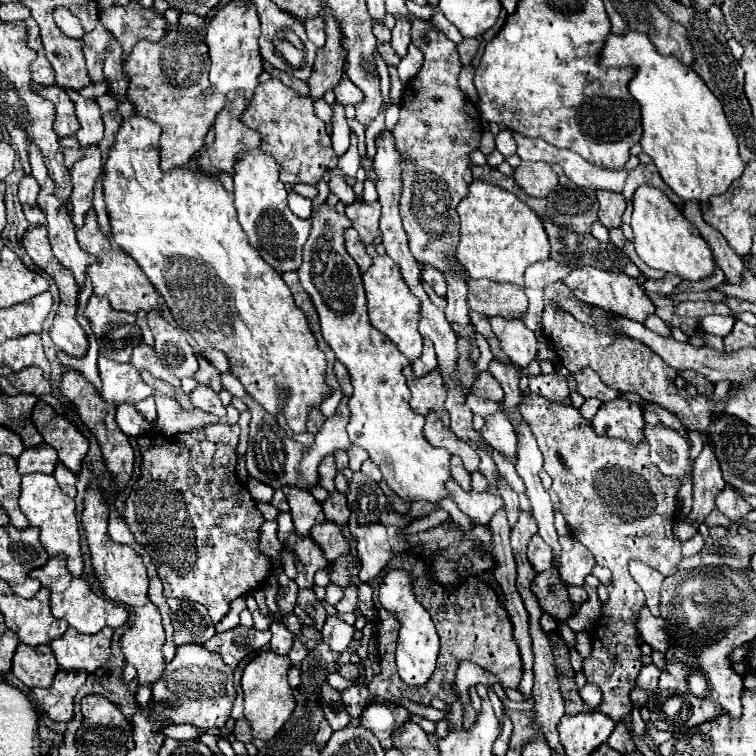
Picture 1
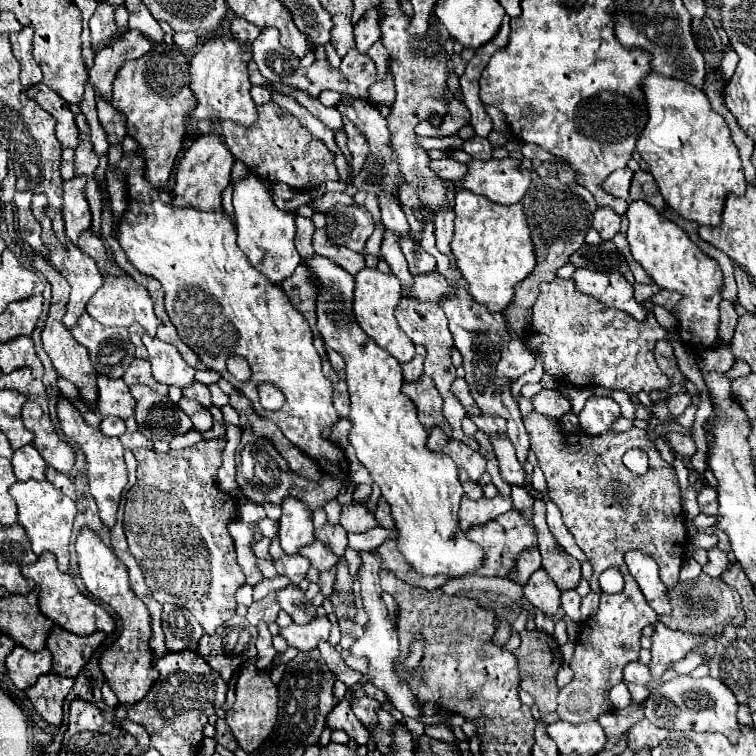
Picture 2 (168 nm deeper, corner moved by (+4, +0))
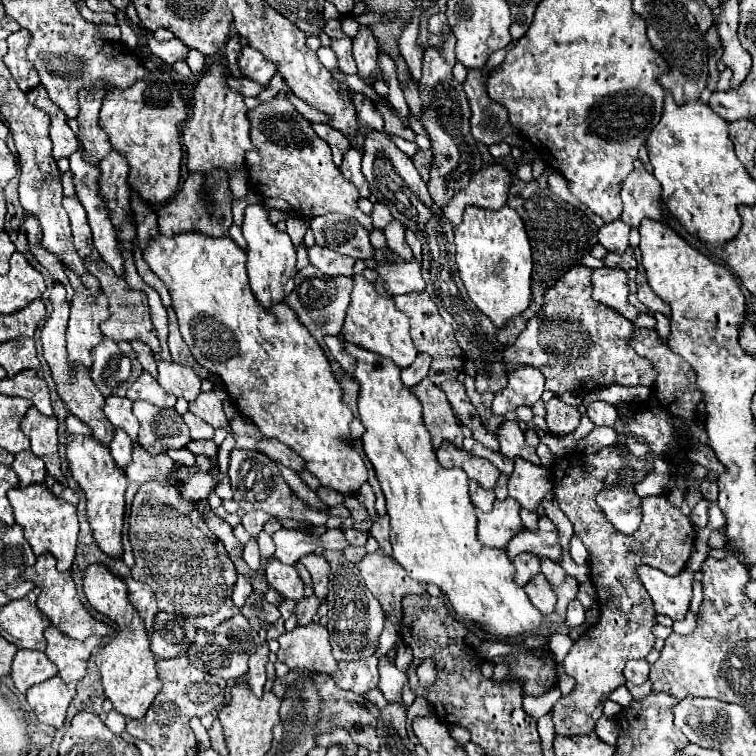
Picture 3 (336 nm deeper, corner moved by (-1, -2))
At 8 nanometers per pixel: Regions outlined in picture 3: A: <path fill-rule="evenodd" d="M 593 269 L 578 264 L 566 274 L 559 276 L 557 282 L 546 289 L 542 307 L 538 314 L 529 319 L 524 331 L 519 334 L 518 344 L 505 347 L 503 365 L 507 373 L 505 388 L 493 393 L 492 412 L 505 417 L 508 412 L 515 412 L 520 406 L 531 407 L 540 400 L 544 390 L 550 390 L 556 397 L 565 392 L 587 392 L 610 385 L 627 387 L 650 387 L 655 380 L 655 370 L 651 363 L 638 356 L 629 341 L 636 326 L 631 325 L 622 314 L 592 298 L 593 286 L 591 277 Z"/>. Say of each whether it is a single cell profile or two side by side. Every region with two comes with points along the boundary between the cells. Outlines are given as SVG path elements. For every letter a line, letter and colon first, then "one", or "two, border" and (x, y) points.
A: two, border (507, 374), (518, 366), (532, 365), (543, 377), (545, 389)

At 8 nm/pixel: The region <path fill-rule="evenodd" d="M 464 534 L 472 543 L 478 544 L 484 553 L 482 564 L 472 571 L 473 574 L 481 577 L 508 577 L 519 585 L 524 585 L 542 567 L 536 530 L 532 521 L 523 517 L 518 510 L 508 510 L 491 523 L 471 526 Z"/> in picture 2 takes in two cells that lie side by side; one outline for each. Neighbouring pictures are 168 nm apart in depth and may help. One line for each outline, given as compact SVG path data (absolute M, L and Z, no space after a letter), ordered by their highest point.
M511 509L500 514L497 519L488 524L476 524L464 531L465 536L482 548L484 557L479 568L472 571L481 577L508 577L509 571L515 567L515 561L522 550L538 546L536 530L532 521L523 517L520 511Z
M538 546L525 548L517 557L513 570L509 571L508 578L519 585L524 585L541 567L542 559Z

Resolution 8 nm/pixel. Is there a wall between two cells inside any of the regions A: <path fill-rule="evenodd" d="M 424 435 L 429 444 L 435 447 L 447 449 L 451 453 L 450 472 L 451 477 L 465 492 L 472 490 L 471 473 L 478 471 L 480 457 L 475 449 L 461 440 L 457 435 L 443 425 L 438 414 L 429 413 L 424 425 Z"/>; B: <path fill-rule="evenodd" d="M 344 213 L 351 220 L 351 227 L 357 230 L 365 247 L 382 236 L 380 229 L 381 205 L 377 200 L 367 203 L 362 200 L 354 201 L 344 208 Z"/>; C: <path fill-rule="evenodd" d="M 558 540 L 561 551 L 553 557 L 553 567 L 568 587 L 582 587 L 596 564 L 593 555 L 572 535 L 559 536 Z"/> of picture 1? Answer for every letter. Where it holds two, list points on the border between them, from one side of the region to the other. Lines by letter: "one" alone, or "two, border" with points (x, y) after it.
A: two, border (452, 455), (458, 455), (463, 466), (470, 473)
B: one
C: one

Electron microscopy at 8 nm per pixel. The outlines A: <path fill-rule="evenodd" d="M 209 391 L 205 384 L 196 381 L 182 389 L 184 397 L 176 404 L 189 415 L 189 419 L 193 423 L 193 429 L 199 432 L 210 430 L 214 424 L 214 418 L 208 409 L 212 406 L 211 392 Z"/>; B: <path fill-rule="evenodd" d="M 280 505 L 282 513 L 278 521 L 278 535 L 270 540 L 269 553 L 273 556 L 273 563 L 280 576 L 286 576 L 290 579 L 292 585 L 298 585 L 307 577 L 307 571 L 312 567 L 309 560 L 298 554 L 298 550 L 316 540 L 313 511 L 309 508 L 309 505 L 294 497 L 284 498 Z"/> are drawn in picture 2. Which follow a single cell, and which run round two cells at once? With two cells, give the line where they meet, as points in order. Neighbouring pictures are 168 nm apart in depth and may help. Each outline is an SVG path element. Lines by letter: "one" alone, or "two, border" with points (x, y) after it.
A: two, border (184, 397), (196, 399), (207, 409)
B: two, border (278, 535), (280, 547), (284, 551), (297, 553)

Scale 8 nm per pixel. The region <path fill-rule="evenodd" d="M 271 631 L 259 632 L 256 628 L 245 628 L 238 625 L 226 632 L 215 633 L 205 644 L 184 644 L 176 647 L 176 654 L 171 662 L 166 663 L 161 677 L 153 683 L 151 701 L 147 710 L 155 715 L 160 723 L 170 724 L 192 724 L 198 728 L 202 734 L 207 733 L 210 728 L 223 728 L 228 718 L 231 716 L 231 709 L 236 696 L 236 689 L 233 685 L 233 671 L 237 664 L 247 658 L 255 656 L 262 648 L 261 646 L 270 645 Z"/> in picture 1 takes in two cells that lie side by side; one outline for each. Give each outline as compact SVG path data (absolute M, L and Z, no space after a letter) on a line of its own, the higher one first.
M238 625L226 632L215 633L202 646L211 652L220 654L225 664L234 671L243 658L255 656L262 649L261 646L270 645L271 637L269 629L259 632L254 627L245 628Z
M178 646L173 660L166 663L161 677L152 685L152 696L147 710L155 715L160 723L192 724L202 734L207 733L210 728L223 728L231 716L236 698L233 674L221 655L207 650L205 646Z

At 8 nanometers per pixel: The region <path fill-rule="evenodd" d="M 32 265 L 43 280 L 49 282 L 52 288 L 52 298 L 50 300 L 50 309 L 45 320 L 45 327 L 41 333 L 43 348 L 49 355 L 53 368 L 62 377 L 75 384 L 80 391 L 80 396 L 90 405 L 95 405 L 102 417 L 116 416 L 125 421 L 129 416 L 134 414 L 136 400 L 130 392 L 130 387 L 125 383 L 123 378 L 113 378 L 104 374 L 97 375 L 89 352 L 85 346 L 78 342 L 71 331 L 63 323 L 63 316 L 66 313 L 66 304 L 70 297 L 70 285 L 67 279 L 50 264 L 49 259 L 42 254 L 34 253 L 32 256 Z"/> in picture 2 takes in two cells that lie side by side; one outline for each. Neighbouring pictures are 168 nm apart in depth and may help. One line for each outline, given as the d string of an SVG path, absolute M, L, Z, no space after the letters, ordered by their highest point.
M34 253L32 256L32 265L43 280L49 282L52 288L52 298L50 300L50 309L45 320L45 327L41 333L41 340L43 341L43 348L49 355L53 368L62 377L75 384L80 391L80 396L90 405L95 405L96 398L98 397L98 375L93 367L91 359L89 359L89 352L85 346L78 342L71 331L66 328L63 323L63 316L66 313L66 304L70 297L70 285L67 279L58 272L57 269L50 264L49 259L45 258L42 254Z
M98 375L98 397L95 406L102 417L116 416L125 421L134 414L136 400L123 378Z

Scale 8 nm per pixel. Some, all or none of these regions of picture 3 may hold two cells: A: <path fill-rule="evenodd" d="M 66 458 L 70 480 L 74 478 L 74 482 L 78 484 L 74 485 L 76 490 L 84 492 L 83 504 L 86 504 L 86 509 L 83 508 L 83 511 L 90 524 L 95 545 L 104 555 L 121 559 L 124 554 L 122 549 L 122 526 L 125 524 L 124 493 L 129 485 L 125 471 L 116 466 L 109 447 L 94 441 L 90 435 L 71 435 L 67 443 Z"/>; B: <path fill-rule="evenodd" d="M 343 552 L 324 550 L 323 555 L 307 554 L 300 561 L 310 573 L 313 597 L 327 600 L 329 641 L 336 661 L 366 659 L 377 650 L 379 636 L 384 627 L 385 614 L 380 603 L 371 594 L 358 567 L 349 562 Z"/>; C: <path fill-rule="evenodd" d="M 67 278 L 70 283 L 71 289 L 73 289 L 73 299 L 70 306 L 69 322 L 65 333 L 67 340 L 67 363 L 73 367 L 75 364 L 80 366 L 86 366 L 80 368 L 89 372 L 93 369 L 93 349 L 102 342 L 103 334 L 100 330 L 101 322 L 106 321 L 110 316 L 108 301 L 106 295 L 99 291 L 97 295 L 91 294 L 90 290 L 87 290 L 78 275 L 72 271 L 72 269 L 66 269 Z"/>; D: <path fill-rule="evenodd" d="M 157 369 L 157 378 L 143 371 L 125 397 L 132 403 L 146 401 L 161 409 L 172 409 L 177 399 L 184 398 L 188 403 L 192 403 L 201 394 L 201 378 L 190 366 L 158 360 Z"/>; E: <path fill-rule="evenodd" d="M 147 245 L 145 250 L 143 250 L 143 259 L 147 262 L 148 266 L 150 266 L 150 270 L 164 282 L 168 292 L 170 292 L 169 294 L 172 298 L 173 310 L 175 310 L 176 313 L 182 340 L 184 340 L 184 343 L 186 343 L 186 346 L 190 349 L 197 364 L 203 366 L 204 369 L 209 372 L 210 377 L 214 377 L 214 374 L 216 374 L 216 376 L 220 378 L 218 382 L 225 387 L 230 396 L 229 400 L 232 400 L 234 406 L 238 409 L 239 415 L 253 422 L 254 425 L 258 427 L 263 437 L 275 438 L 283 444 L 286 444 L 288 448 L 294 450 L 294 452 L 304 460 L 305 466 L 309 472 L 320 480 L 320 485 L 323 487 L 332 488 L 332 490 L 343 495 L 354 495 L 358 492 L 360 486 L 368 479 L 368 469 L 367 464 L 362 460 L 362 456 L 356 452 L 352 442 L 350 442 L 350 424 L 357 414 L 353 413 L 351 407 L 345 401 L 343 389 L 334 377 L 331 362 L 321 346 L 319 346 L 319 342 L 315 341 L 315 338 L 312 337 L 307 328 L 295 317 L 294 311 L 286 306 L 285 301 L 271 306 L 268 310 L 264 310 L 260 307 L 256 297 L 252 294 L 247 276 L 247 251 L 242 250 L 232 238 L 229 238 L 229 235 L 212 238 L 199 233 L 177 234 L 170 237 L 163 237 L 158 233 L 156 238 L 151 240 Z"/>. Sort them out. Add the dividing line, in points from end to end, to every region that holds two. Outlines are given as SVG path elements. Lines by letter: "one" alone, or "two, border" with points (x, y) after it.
A: one
B: two, border (323, 555), (329, 566), (326, 599)
C: one
D: two, border (157, 378), (157, 383), (177, 398)
E: one

